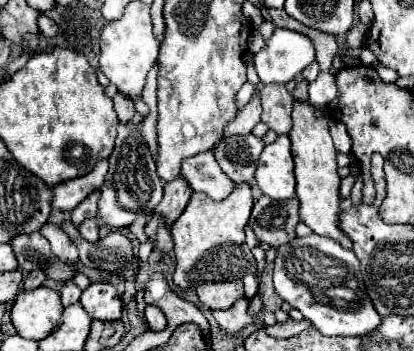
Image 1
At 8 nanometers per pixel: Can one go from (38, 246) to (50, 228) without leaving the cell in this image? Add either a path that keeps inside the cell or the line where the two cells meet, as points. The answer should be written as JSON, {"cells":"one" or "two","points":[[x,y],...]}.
{"cells":"two","points":[[40,231],[49,240],[51,251],[53,252],[53,255],[56,258],[59,258],[61,261],[64,262],[69,262],[70,264],[77,265]]}

